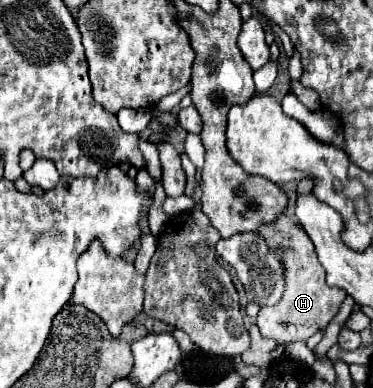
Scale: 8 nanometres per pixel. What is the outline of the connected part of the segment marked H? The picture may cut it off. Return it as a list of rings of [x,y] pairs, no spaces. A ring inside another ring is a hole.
[[[280,213],[276,221],[262,223],[258,227],[258,235],[266,241],[266,245],[278,255],[282,267],[284,267],[284,293],[282,299],[272,307],[262,307],[258,313],[258,327],[262,337],[274,339],[280,345],[292,343],[292,341],[306,341],[316,331],[326,329],[326,325],[336,317],[346,293],[338,287],[328,287],[324,269],[318,263],[318,257],[314,253],[312,241],[308,233],[296,225],[288,215]]]

